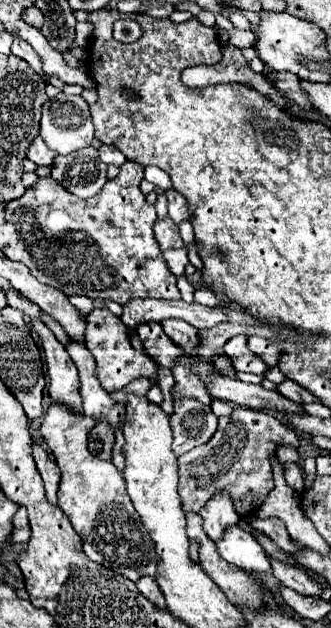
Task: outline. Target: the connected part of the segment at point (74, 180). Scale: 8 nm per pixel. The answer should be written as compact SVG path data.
M90 145L90 147L84 147L80 151L76 151L76 153L70 153L70 155L58 155L52 163L52 177L64 189L68 189L70 193L86 199L86 197L96 195L104 187L104 183L106 183L106 165L104 165L104 161L100 161L98 149L94 149Z

